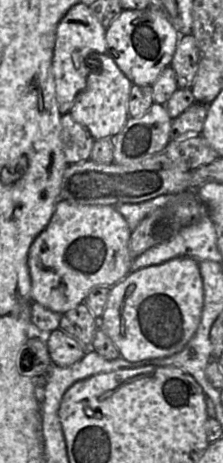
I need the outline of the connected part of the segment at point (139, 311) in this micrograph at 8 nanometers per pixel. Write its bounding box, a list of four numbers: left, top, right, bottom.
[99,256,204,362]

